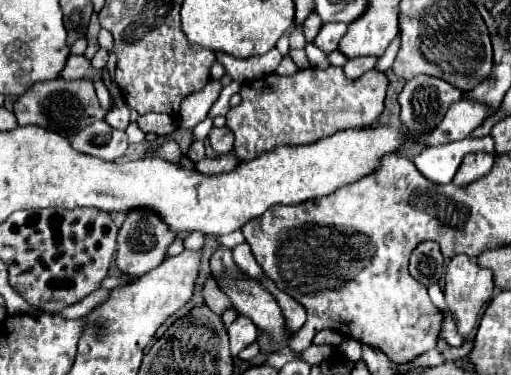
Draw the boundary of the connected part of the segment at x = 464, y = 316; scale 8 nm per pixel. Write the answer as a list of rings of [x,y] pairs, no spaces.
[[[457,254],[449,264],[447,264],[447,270],[445,270],[445,304],[449,306],[451,314],[453,314],[453,320],[455,320],[455,326],[457,326],[457,332],[467,338],[471,334],[471,330],[475,330],[477,326],[477,320],[479,320],[479,314],[481,310],[491,302],[493,298],[493,290],[495,290],[495,282],[493,282],[493,276],[491,276],[491,270],[487,268],[481,268],[475,260],[471,260],[469,256],[465,254]]]

